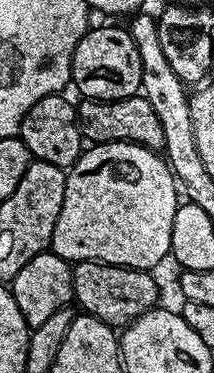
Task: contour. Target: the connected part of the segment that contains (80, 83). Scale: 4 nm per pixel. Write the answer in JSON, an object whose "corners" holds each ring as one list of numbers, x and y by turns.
{"corners":[[108,22,105,28,89,27,88,33,78,42,72,55,72,84,85,100,121,100,140,92,142,82,142,58,138,58,138,46,127,27,115,28,115,23]]}

